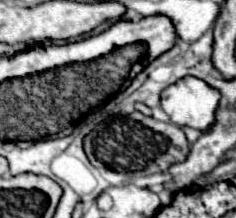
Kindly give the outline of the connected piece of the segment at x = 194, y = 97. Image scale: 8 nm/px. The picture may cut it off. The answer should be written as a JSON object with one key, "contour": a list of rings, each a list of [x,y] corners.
{"contour":[[[195,76],[181,78],[161,92],[161,108],[169,120],[177,126],[191,126],[201,132],[215,122],[215,106],[219,100],[219,90]]]}

